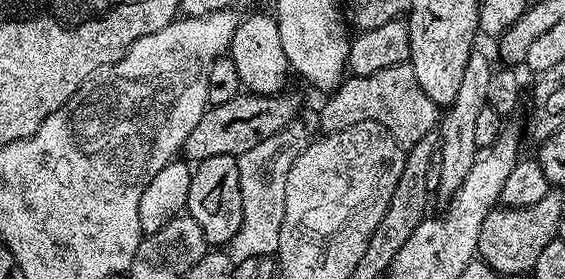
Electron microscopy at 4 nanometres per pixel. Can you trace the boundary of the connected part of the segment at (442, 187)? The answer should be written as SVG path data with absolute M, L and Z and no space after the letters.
M472 50L469 54L469 62L465 62L465 75L461 78L461 86L457 89L457 98L446 105L445 111L441 116L441 123L437 128L439 137L438 151L443 152L443 157L437 160L441 170L441 178L437 189L437 196L443 202L450 201L457 190L465 182L465 174L469 174L469 169L473 167L473 162L477 159L480 151L477 146L476 119L481 115L481 110L487 108L489 98L489 78L493 71L491 60L480 50Z

